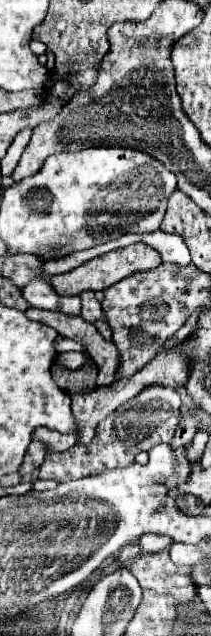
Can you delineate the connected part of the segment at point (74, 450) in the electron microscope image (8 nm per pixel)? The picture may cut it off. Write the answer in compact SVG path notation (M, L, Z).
M152 386L150 390L144 390L142 394L138 394L136 398L108 414L108 418L104 418L98 424L94 440L90 444L84 446L78 442L66 452L48 454L40 466L38 478L68 482L108 468L130 466L138 452L150 450L156 444L172 440L180 418L180 404L180 394L170 386Z

